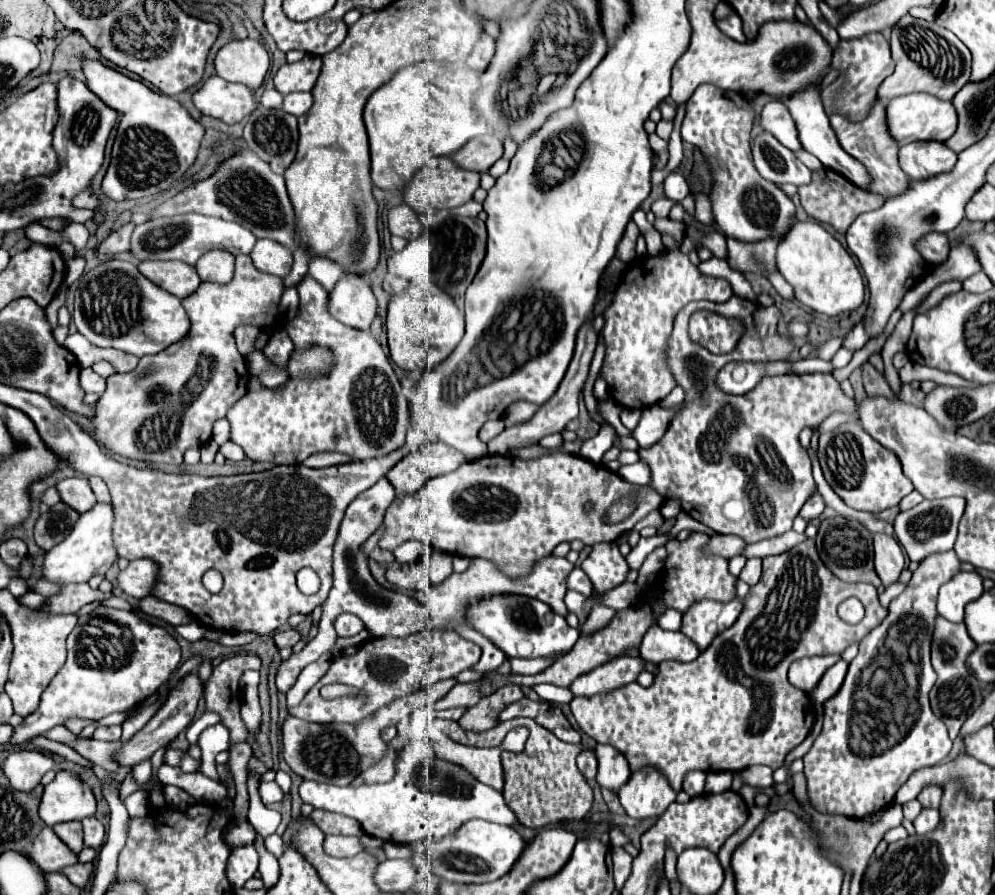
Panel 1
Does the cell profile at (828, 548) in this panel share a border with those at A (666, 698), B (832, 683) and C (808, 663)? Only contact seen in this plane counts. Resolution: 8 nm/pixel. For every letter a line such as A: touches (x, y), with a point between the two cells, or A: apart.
A: touches (834, 574)
B: apart
C: apart

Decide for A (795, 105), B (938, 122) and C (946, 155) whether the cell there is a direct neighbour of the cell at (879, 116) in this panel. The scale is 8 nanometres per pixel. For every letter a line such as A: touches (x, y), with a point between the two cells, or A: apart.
A: touches (850, 154)
B: touches (887, 127)
C: touches (899, 165)

